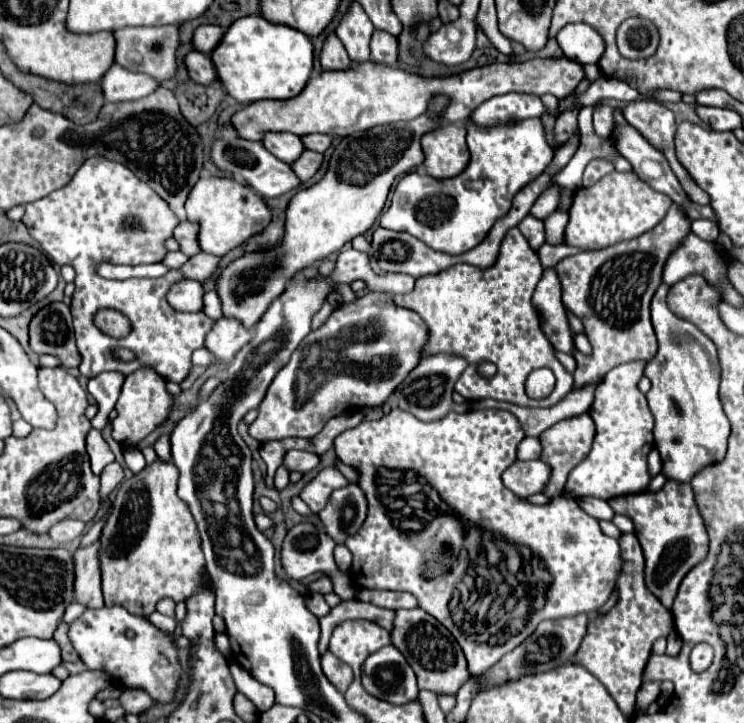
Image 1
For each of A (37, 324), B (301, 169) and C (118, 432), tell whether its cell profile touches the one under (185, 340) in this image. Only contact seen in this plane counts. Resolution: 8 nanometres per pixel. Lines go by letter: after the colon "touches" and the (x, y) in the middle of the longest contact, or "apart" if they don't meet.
A: touches (74, 337)
B: apart
C: touches (151, 368)

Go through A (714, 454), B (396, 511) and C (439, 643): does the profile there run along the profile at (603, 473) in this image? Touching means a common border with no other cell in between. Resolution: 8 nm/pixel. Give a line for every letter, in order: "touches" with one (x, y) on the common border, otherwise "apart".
A: touches (652, 417)
B: touches (569, 498)
C: apart

